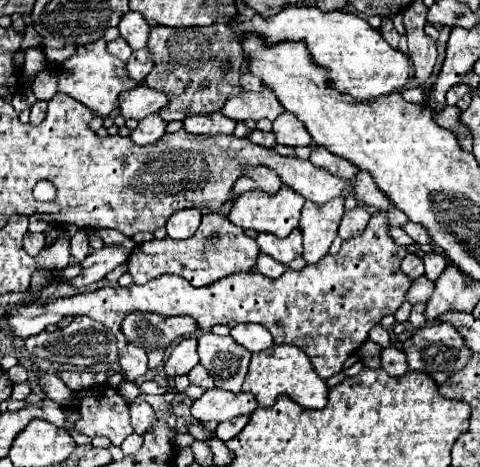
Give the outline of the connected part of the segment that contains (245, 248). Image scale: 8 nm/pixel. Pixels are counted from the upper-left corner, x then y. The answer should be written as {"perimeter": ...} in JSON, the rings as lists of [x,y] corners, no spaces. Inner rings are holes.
{"perimeter":[[[206,213],[202,216],[200,227],[192,237],[182,240],[164,237],[164,239],[144,241],[142,245],[134,247],[126,265],[128,265],[128,271],[134,277],[136,285],[144,285],[150,279],[172,273],[172,275],[186,279],[194,287],[204,287],[226,275],[240,273],[240,271],[252,271],[258,261],[258,255],[260,255],[260,249],[258,249],[256,241],[252,237],[248,237],[244,233],[244,229],[232,225],[232,221],[222,213]],[[212,233],[216,233],[220,237],[220,241],[216,247],[204,249],[202,243]]]}

